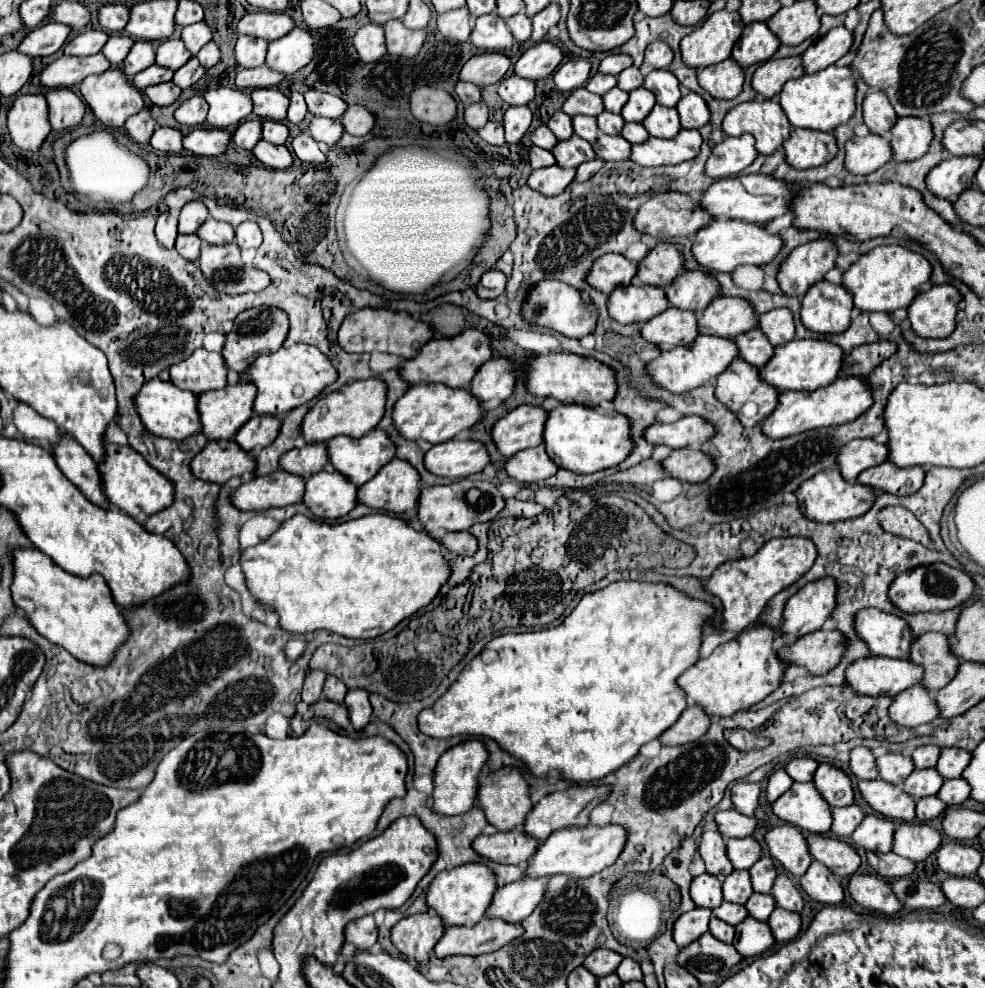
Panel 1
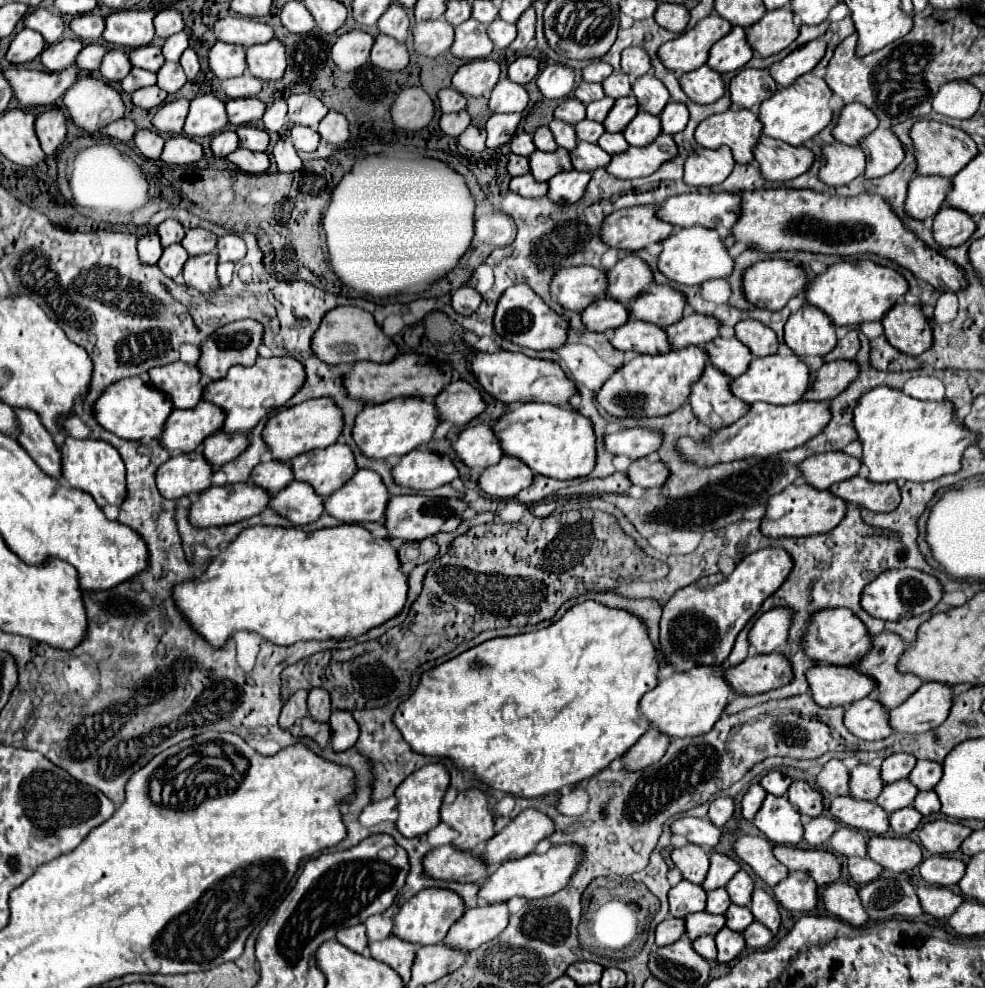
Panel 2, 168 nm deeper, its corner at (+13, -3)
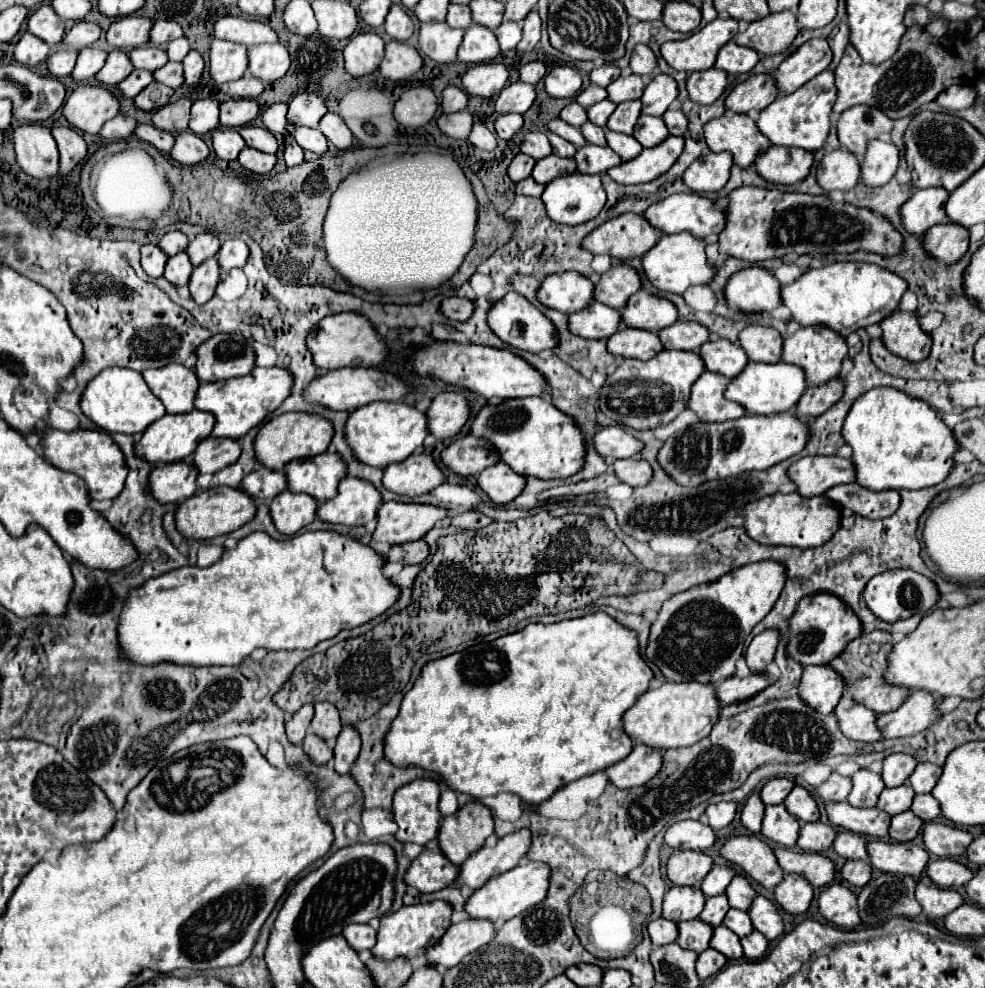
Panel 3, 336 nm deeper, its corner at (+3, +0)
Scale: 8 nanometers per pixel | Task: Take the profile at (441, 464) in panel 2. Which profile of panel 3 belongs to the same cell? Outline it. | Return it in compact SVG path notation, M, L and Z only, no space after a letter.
M411 454L403 462L387 466L381 482L385 490L415 498L443 484L445 478L429 454Z

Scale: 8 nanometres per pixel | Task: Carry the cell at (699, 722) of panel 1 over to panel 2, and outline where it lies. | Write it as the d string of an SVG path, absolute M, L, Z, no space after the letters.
M649 729L639 741L635 747L631 747L623 761L625 761L625 769L643 769L655 761L659 761L665 751L667 751L667 745L671 743L671 737L667 737L665 733L659 733L657 729Z

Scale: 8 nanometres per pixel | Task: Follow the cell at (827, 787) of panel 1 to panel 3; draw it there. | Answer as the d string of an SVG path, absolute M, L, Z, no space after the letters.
M795 786L783 804L785 804L787 812L793 814L799 822L817 822L817 818L819 818L819 808L817 808L815 800L801 786Z

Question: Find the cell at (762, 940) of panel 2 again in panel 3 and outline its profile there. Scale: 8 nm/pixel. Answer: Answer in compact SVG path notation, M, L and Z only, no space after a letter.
M753 930L749 936L741 938L741 946L743 946L743 956L747 960L759 960L765 956L769 942L761 936L761 932Z

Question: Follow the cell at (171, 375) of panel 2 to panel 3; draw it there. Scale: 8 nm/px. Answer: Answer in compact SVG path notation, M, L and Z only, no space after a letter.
M169 364L157 370L145 370L143 378L151 392L163 402L167 414L185 414L193 410L199 380L191 368Z

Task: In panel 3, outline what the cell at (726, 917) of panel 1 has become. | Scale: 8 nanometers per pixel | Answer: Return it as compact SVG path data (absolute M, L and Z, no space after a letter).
M699 918L689 920L689 922L679 922L679 936L677 936L677 944L685 950L693 950L697 954L701 954L703 950L709 948L709 940L713 936L713 926L699 922Z

